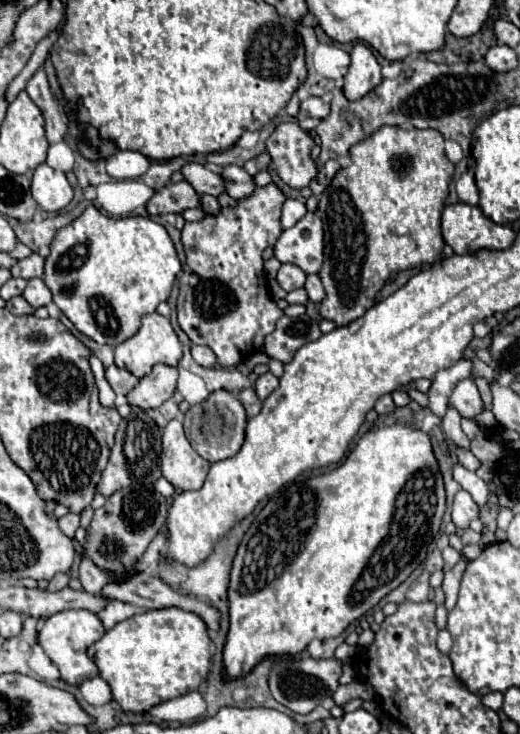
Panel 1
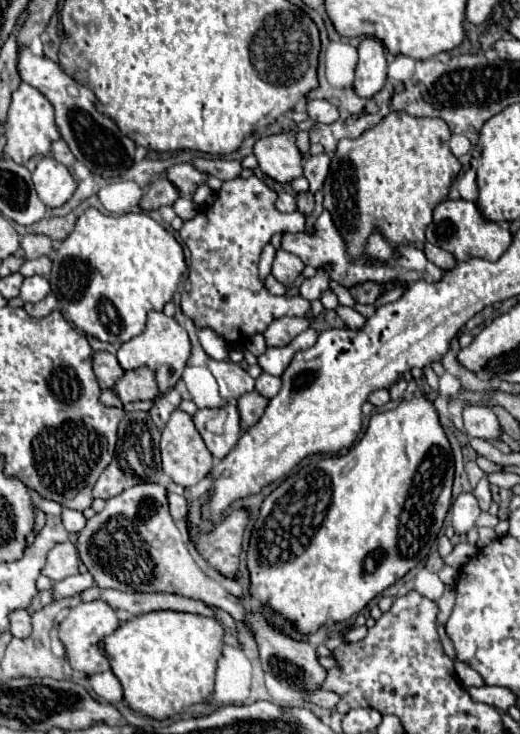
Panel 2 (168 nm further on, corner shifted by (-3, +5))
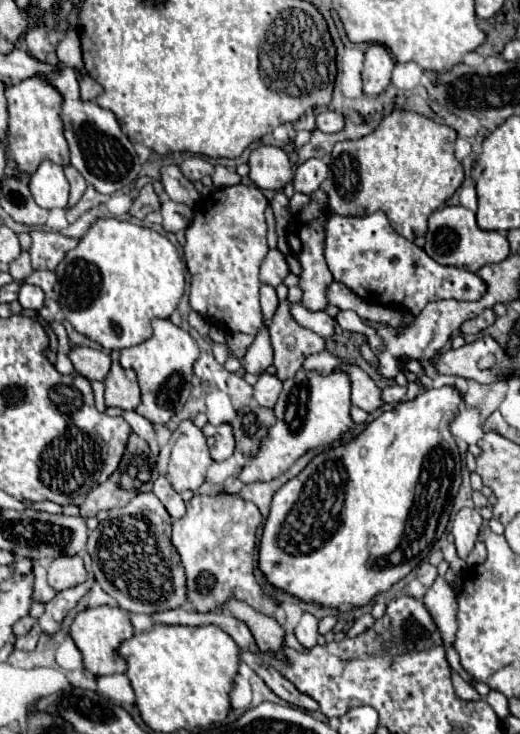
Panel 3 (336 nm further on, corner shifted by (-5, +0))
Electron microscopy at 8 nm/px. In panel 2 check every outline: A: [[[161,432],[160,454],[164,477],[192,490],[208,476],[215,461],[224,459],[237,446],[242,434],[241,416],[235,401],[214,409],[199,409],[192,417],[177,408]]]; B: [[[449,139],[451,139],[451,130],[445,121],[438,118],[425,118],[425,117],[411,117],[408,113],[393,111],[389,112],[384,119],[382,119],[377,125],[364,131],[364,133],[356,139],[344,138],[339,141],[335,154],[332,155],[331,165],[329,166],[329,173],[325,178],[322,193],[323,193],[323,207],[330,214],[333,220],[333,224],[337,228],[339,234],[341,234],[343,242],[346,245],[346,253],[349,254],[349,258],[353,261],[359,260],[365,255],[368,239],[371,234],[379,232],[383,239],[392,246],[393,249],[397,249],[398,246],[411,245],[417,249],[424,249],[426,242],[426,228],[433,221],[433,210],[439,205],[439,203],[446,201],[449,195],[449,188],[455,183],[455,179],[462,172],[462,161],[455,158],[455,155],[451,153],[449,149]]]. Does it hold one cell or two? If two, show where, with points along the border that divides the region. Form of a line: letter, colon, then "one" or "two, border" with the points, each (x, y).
A: two, border (192, 417), (192, 423), (196, 431), (215, 460)
B: one

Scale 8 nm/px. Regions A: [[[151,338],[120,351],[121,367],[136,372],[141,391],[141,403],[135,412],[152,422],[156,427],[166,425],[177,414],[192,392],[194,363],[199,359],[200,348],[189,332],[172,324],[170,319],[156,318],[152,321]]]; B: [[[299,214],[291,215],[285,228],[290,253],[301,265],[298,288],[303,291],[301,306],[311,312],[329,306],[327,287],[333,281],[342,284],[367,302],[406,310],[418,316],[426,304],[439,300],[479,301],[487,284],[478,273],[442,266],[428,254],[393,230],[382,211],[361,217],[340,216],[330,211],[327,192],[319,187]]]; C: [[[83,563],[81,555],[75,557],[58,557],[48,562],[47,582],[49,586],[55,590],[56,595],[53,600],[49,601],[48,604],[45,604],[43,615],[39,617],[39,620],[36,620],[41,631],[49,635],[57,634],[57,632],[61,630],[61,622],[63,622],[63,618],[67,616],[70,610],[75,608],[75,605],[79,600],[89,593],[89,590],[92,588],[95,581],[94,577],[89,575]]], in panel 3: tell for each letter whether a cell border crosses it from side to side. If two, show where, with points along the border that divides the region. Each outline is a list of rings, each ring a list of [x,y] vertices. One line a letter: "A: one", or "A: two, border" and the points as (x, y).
A: one
B: two, border (331, 212), (325, 224), (323, 256), (334, 280)
C: two, border (89, 575), (82, 584), (56, 593)

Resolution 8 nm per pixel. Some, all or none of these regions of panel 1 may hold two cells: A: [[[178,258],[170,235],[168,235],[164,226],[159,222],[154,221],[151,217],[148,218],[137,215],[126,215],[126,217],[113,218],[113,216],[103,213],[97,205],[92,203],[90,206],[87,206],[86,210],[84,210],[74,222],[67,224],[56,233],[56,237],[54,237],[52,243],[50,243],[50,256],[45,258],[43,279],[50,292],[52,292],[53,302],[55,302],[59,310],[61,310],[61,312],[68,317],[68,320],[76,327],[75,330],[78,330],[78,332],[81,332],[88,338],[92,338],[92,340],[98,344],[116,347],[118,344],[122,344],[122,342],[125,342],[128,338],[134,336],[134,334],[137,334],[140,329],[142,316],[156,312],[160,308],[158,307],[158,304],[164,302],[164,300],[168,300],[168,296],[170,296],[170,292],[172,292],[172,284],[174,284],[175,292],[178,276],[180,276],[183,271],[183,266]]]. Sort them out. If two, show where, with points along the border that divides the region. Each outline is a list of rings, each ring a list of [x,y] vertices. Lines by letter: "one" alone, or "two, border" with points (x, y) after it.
A: one

